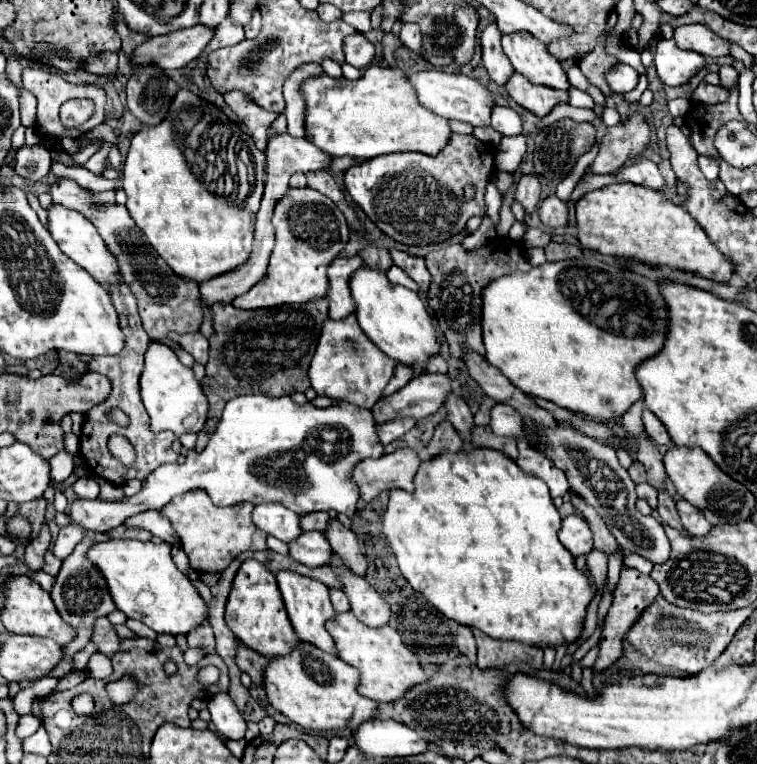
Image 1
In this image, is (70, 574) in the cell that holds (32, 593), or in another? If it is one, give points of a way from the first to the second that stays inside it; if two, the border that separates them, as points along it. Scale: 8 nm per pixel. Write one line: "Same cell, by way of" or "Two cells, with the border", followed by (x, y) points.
Two cells, with the border (50, 592), (51, 598), (57, 607), (57, 612), (76, 632), (75, 639), (67, 647), (64, 647)

